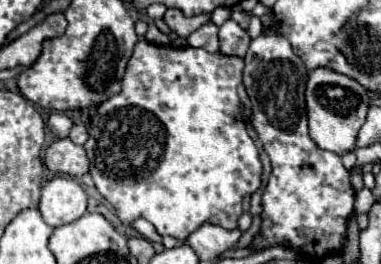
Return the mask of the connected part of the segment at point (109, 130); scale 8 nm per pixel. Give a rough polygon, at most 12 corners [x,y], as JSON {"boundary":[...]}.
{"boundary":[[251,38],[137,42],[85,142],[121,222],[235,230]]}

